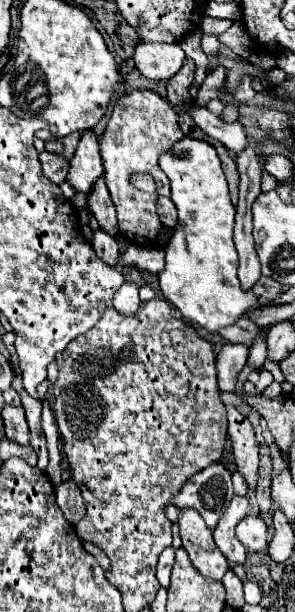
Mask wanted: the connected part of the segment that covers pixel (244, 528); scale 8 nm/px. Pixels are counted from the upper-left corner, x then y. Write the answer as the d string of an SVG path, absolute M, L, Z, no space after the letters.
M244 516L236 526L236 536L248 552L260 552L268 548L268 528L256 516Z

